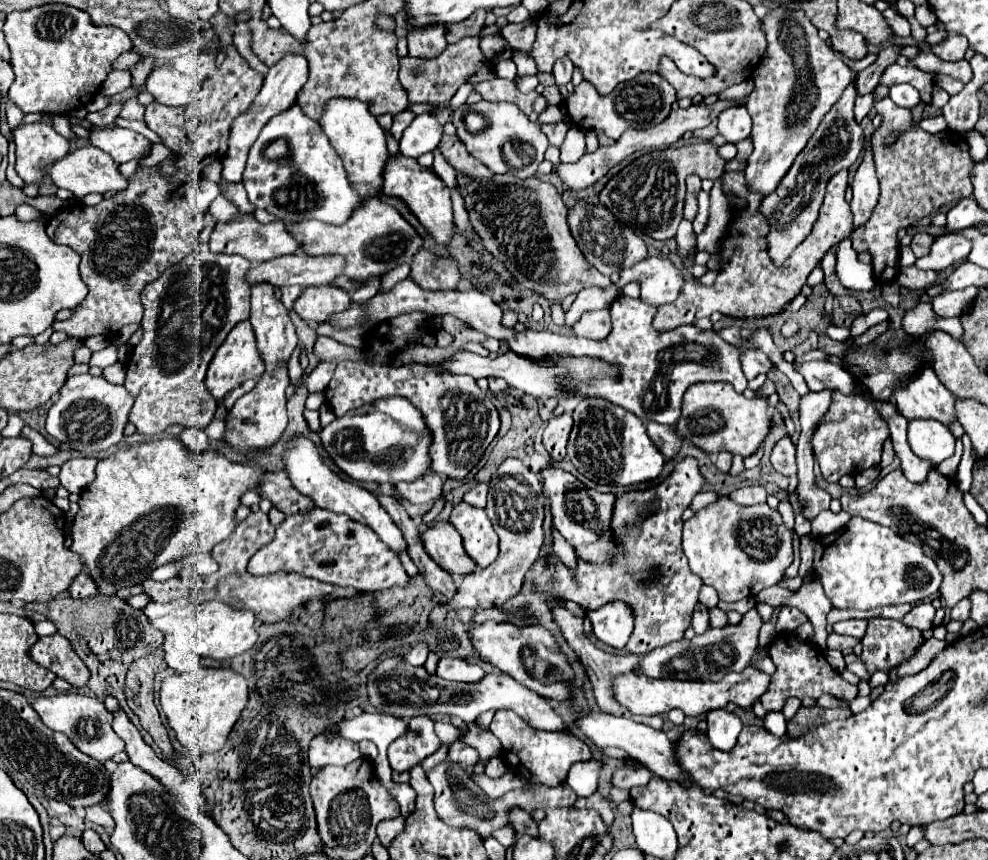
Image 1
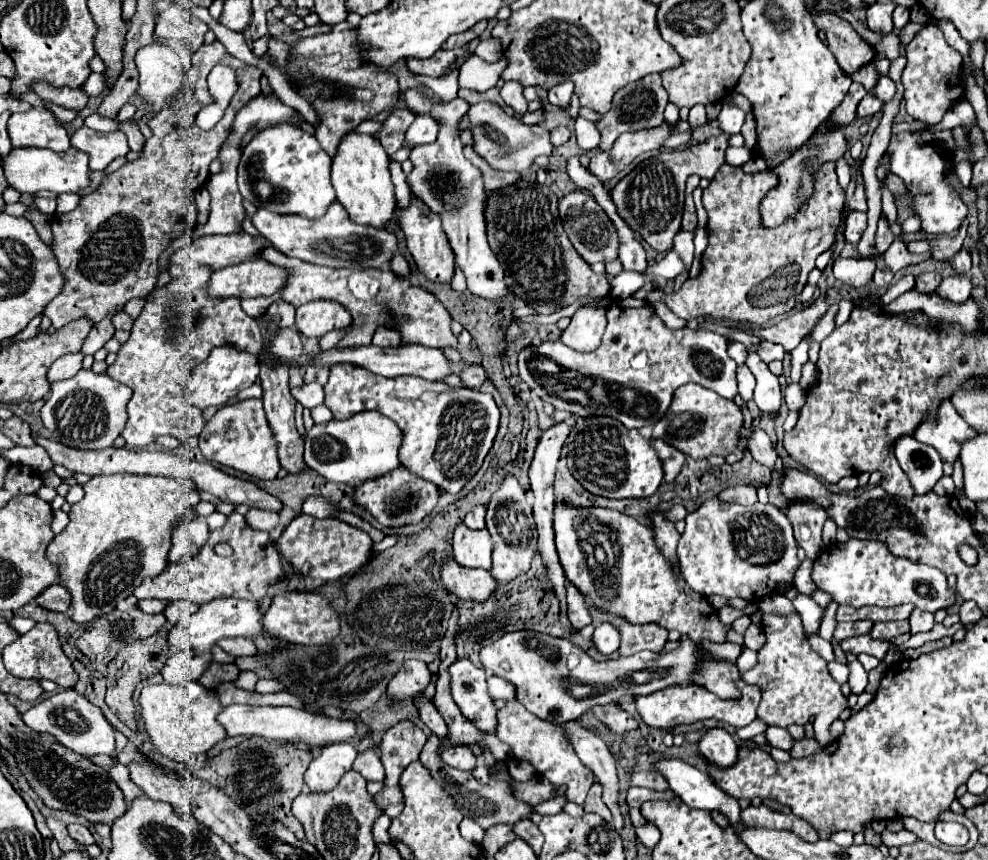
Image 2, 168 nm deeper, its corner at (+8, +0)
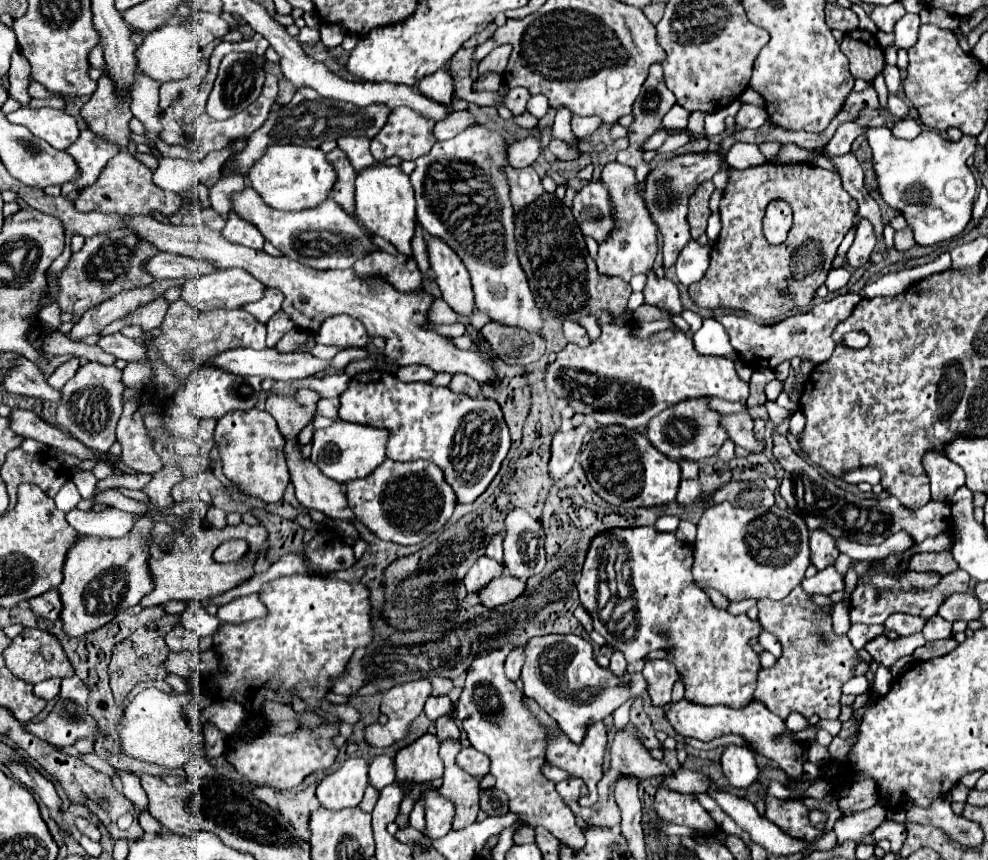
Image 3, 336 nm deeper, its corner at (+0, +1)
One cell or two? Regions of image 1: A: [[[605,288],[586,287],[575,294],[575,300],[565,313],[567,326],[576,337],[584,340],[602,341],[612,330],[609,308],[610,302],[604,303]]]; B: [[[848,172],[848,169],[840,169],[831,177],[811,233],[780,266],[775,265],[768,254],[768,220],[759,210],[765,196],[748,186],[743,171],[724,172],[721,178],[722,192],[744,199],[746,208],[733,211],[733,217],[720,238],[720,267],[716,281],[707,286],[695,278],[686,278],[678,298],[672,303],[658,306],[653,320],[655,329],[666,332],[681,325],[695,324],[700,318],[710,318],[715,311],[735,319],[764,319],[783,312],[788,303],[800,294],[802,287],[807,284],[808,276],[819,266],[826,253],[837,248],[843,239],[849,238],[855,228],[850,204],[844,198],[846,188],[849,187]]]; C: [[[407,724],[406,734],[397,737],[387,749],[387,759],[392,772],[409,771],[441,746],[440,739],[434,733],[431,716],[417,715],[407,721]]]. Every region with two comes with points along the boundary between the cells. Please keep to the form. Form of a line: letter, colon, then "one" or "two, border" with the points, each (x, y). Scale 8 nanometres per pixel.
A: two, border (608, 309), (587, 310), (571, 327)
B: one
C: one

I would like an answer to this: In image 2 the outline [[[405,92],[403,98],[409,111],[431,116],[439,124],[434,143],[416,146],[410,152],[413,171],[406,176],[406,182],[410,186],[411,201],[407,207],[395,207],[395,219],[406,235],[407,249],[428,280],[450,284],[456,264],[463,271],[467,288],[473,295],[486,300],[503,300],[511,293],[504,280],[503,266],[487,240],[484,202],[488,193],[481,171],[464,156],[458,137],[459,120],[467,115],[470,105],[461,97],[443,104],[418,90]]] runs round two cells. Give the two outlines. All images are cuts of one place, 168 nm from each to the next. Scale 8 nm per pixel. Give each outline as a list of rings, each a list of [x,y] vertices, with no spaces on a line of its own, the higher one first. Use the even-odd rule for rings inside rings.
[[[409,89],[405,92],[403,98],[409,111],[431,116],[439,124],[434,143],[416,146],[410,152],[413,171],[406,176],[406,182],[410,186],[411,194],[425,201],[429,209],[441,216],[445,236],[455,254],[456,265],[466,277],[468,290],[486,300],[503,300],[511,293],[504,280],[503,266],[490,249],[487,240],[484,202],[488,193],[481,171],[464,156],[463,145],[458,137],[459,120],[467,115],[470,105],[461,97],[443,104],[431,100],[426,93],[418,90]]]
[[[411,194],[411,201],[407,207],[395,207],[395,219],[404,231],[407,249],[416,262],[416,266],[428,280],[450,284],[454,276],[455,254],[450,248],[444,228],[441,225],[441,216],[425,205],[425,201]]]

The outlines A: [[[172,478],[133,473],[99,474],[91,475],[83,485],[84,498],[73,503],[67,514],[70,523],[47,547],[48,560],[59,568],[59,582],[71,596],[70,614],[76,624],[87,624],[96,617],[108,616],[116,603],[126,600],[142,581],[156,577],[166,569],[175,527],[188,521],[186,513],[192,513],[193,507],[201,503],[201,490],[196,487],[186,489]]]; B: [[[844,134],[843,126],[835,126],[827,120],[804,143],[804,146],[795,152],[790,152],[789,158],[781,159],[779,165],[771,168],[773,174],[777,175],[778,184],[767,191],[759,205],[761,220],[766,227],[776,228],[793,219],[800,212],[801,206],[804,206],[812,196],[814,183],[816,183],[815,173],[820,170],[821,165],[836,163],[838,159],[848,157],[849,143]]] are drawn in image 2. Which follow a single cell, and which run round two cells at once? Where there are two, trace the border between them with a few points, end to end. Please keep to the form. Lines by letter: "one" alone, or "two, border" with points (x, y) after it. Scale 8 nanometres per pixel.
A: one
B: one

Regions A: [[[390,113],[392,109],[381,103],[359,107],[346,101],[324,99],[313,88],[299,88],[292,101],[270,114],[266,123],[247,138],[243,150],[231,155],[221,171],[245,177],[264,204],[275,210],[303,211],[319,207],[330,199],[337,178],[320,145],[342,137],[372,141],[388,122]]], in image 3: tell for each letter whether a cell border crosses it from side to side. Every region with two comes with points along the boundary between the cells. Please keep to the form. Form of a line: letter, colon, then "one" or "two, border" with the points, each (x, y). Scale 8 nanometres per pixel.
A: two, border (318, 149), (306, 144), (274, 143), (251, 166), (246, 178)

